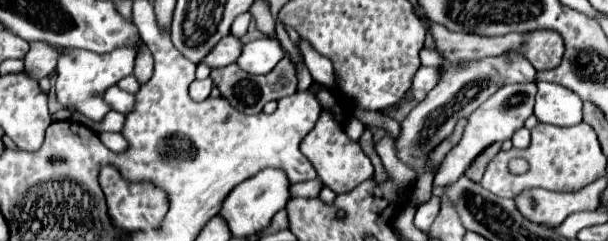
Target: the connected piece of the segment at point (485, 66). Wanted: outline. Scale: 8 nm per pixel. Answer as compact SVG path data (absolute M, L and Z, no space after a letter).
M508 55L508 57L490 57L482 61L470 61L460 67L446 69L446 75L438 81L438 85L428 93L428 97L418 103L410 115L402 121L402 133L396 139L398 157L414 167L418 173L424 173L428 165L428 153L454 131L454 125L460 117L468 117L474 109L480 107L492 93L496 93L500 87L508 83L534 83L536 71L530 61L526 61L520 55Z

